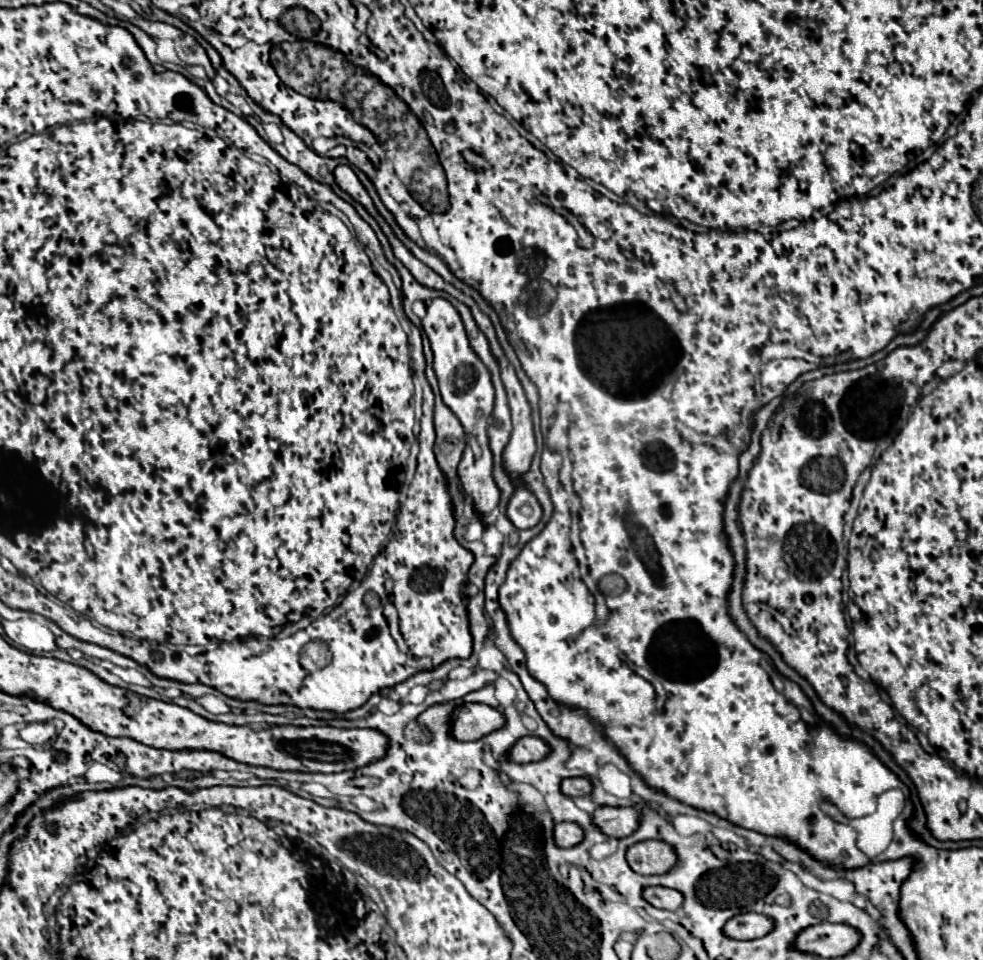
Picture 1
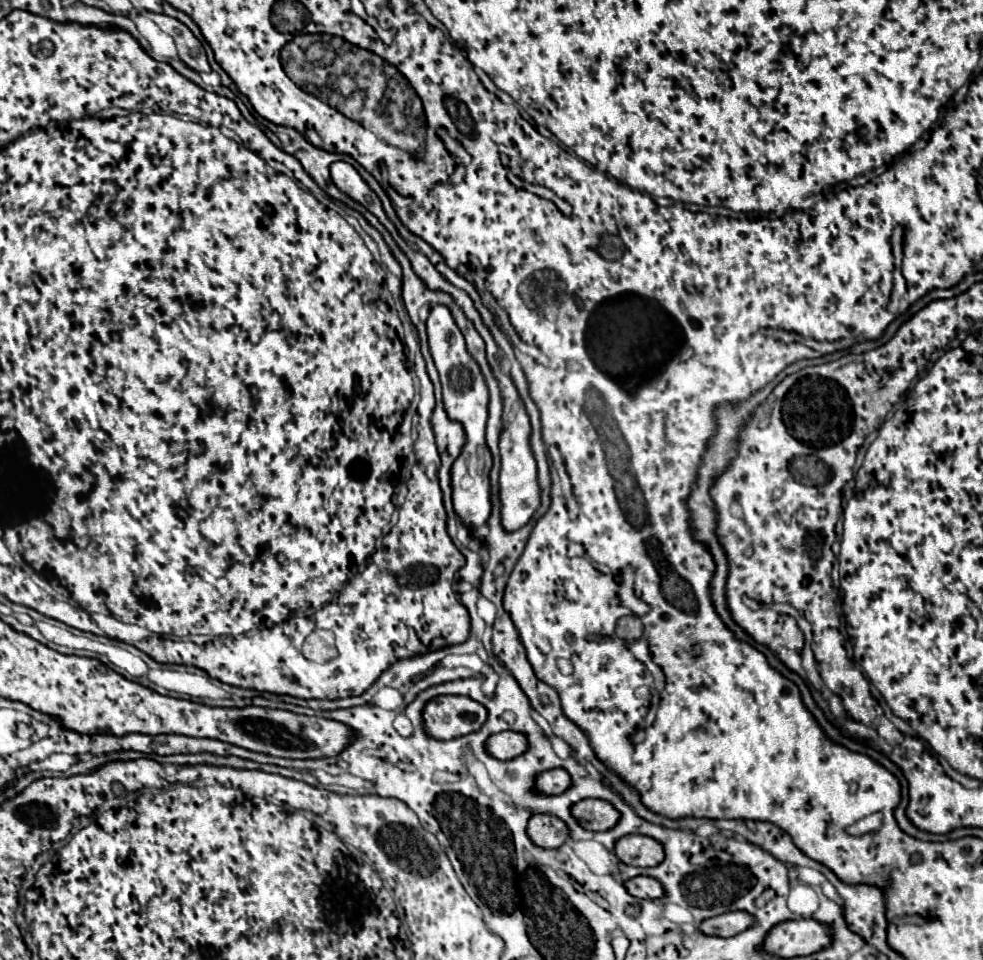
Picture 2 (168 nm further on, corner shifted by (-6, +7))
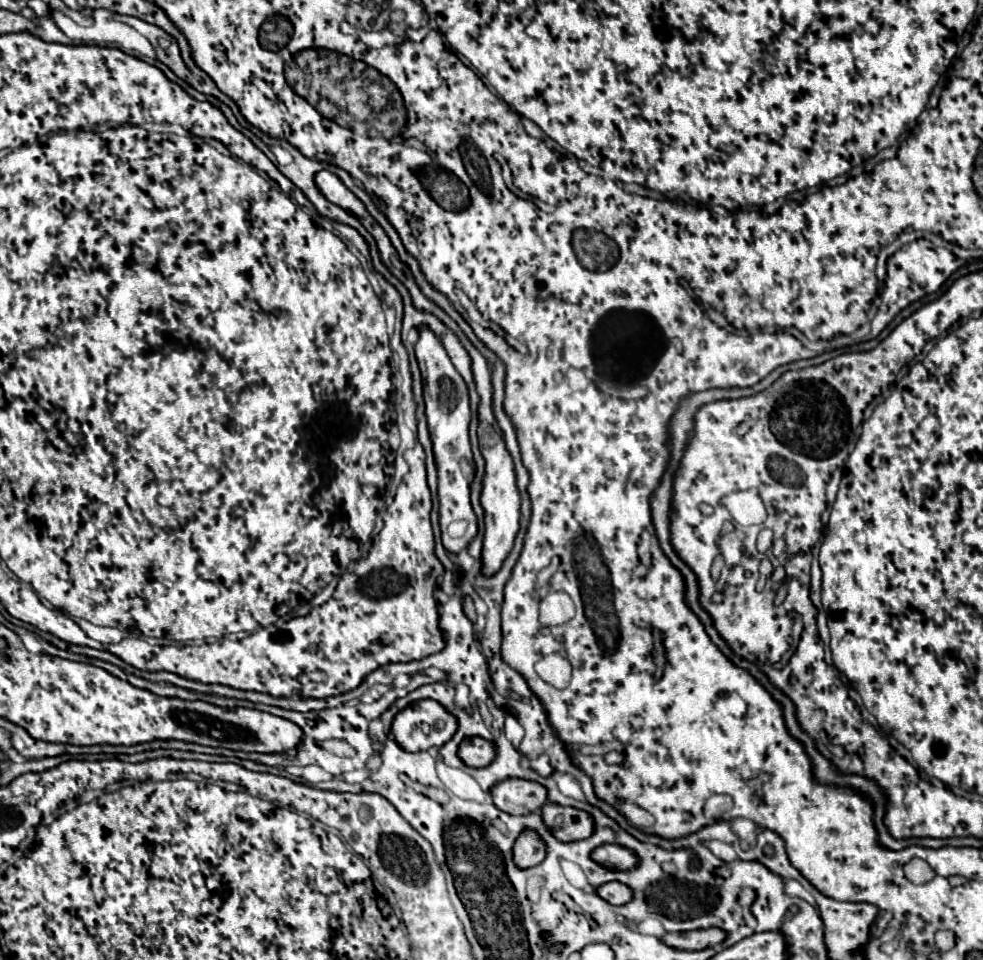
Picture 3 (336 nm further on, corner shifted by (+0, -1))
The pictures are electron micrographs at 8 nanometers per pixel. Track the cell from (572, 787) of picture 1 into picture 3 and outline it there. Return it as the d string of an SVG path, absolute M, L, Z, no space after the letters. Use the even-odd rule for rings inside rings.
M505 779L497 783L489 793L495 807L511 815L529 815L549 801L547 789L541 783L525 779Z

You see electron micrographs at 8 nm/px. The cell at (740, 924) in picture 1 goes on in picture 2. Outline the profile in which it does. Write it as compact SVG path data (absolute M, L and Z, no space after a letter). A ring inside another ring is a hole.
M731 911L731 913L723 913L723 915L701 921L699 931L705 935L733 937L733 935L745 931L747 927L751 927L751 923L753 923L753 917L747 915L745 911Z

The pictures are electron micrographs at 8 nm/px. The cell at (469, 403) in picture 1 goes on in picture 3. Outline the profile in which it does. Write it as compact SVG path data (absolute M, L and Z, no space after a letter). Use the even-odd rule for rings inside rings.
M429 327L421 329L419 341L415 345L415 355L419 361L421 377L423 377L423 393L425 393L425 413L427 413L427 425L433 441L437 471L439 471L439 515L441 515L441 533L443 533L443 545L451 553L459 553L465 549L471 539L477 535L477 517L471 507L471 483L475 477L475 461L471 453L469 443L469 423L471 423L471 407L469 407L469 391L465 381L461 379L459 371L453 367L445 347L441 347L441 341ZM455 519L469 521L467 533L463 537L451 537L447 533L447 527Z

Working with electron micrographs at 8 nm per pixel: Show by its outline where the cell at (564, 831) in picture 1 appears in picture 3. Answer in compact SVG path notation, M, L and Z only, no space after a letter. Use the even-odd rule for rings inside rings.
M523 831L513 847L513 859L517 867L527 869L533 865L539 865L547 855L545 841L537 835L537 831Z

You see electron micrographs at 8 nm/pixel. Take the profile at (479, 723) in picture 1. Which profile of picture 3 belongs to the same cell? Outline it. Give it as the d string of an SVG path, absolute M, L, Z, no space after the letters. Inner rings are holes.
M421 699L397 713L391 731L405 751L439 749L455 735L457 719L441 703Z

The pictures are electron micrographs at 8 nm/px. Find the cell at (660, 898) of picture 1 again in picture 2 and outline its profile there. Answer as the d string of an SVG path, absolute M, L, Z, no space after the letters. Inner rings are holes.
M633 877L629 881L625 881L625 889L639 899L661 899L663 897L663 887L657 879L651 877Z

